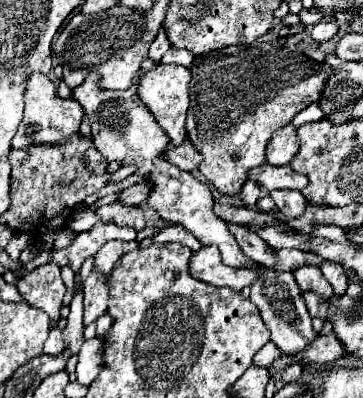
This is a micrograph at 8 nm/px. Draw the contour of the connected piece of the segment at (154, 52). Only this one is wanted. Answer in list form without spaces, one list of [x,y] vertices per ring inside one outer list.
[[[159,30],[157,38],[153,40],[153,44],[151,44],[151,48],[149,48],[149,58],[151,58],[153,62],[159,62],[161,56],[163,56],[169,48],[171,48],[171,44],[169,44],[169,40],[165,40],[165,32]]]

